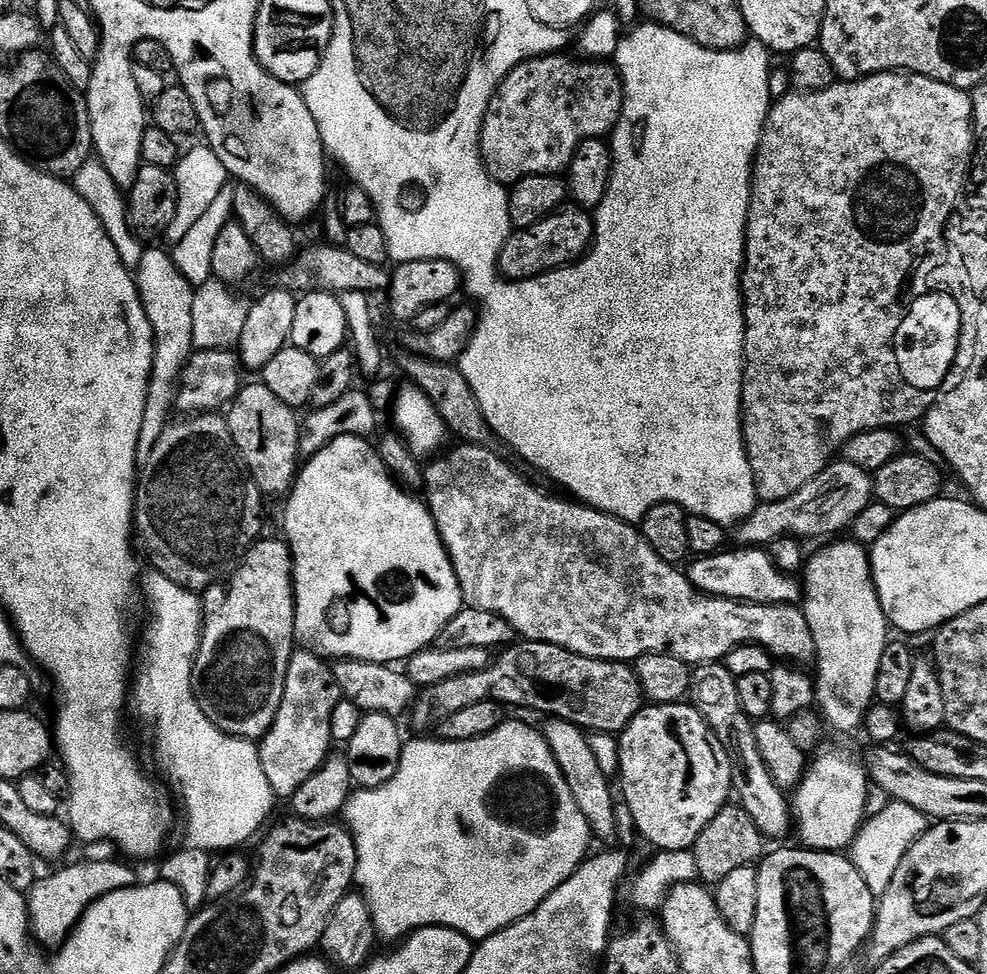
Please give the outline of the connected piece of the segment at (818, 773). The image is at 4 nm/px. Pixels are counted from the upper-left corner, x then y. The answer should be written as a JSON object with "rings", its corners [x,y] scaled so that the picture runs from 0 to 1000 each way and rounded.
{"rings":[[[851,768],[834,772],[826,777],[828,780],[824,784],[822,781],[818,785],[814,799],[804,810],[804,838],[809,843],[809,854],[811,850],[810,866],[816,872],[850,876],[858,872],[863,861],[871,855],[871,847],[880,833],[881,802],[878,787],[868,777],[867,781],[861,773]]]}

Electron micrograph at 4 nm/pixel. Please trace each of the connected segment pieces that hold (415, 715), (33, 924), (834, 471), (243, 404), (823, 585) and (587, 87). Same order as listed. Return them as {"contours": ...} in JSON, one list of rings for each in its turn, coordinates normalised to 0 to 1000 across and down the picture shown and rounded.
{"contours":[[[[528,656],[506,670],[488,688],[452,696],[438,706],[425,707],[417,721],[415,736],[422,753],[441,748],[447,739],[472,729],[484,721],[502,719],[508,725],[540,727],[556,736],[591,747],[597,754],[627,754],[653,726],[655,716],[639,681],[627,678],[603,678],[582,671],[569,663],[548,657]]],[[[85,883],[82,887],[59,892],[54,899],[49,899],[46,903],[45,900],[37,902],[36,909],[26,920],[30,956],[33,962],[40,963],[46,970],[64,969],[69,958],[80,949],[85,935],[97,923],[116,914],[133,912],[139,903],[140,900],[128,888],[121,887],[118,883]]],[[[851,470],[835,480],[833,487],[817,495],[817,499],[810,501],[800,511],[779,513],[767,520],[761,529],[745,539],[745,557],[751,563],[769,563],[800,549],[807,552],[843,552],[862,543],[869,528],[873,528],[873,524],[877,524],[877,520],[884,516],[884,513],[883,489],[877,483],[873,483],[873,478],[867,478],[865,474]]],[[[248,393],[244,397],[243,403],[236,409],[233,418],[230,420],[229,430],[233,446],[237,450],[237,458],[245,466],[245,470],[251,479],[251,485],[257,491],[263,506],[272,511],[284,508],[287,510],[289,507],[295,506],[296,498],[299,497],[302,488],[302,475],[300,476],[300,472],[303,473],[305,471],[305,428],[302,426],[301,420],[290,417],[290,413],[286,413],[286,409],[280,408],[267,393]]],[[[859,552],[836,559],[839,560],[832,567],[827,567],[824,571],[822,568],[818,572],[813,584],[813,627],[821,639],[821,651],[825,651],[827,664],[825,685],[829,697],[826,722],[842,746],[844,743],[849,751],[859,752],[862,747],[870,748],[874,744],[876,733],[888,719],[890,680],[894,680],[894,667],[902,656],[902,642],[888,609],[888,600],[883,595],[883,577],[876,560]]],[[[560,55],[557,57],[542,57],[536,62],[530,62],[525,68],[521,68],[521,72],[517,72],[517,76],[513,76],[513,80],[503,89],[503,93],[498,95],[494,112],[490,118],[490,124],[488,125],[488,133],[486,134],[486,161],[490,167],[491,175],[506,189],[518,191],[534,181],[567,181],[574,178],[578,166],[582,162],[586,150],[590,150],[590,146],[616,142],[623,136],[624,127],[628,123],[628,118],[632,112],[632,85],[627,74],[624,73],[623,65],[595,60],[583,62],[582,59],[575,56]]]]}

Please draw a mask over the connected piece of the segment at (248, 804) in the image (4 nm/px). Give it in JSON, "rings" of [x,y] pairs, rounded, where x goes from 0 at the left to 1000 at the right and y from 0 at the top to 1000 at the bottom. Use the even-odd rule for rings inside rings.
{"rings":[[[150,585],[144,591],[144,608],[146,604],[146,612],[150,615],[150,624],[154,627],[154,638],[146,645],[146,654],[140,657],[140,669],[142,665],[142,683],[137,683],[136,697],[132,702],[132,731],[139,735],[148,746],[154,747],[154,768],[158,771],[158,784],[162,787],[164,796],[170,800],[173,816],[180,822],[181,829],[184,831],[184,842],[186,838],[186,858],[189,870],[200,871],[214,877],[231,877],[242,867],[247,867],[263,849],[266,851],[273,845],[272,837],[276,834],[276,824],[278,818],[274,811],[274,803],[270,803],[270,795],[265,792],[265,782],[263,781],[262,767],[254,760],[246,760],[240,756],[229,754],[225,749],[221,749],[221,745],[217,745],[217,741],[213,741],[213,737],[209,737],[209,733],[205,733],[205,725],[201,725],[201,721],[197,717],[197,708],[195,707],[195,689],[197,688],[197,680],[201,671],[201,663],[203,662],[203,647],[207,644],[207,625],[205,616],[198,608],[194,608],[191,604],[180,602],[176,598],[172,598],[172,593],[168,593],[163,587]]]}

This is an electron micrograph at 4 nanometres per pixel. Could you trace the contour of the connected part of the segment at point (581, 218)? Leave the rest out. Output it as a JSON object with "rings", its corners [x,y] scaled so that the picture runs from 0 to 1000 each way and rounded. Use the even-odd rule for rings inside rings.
{"rings":[[[568,211],[541,232],[524,234],[507,258],[507,282],[512,287],[535,287],[550,279],[570,277],[592,266],[602,251],[604,231],[599,217],[583,211]]]}

